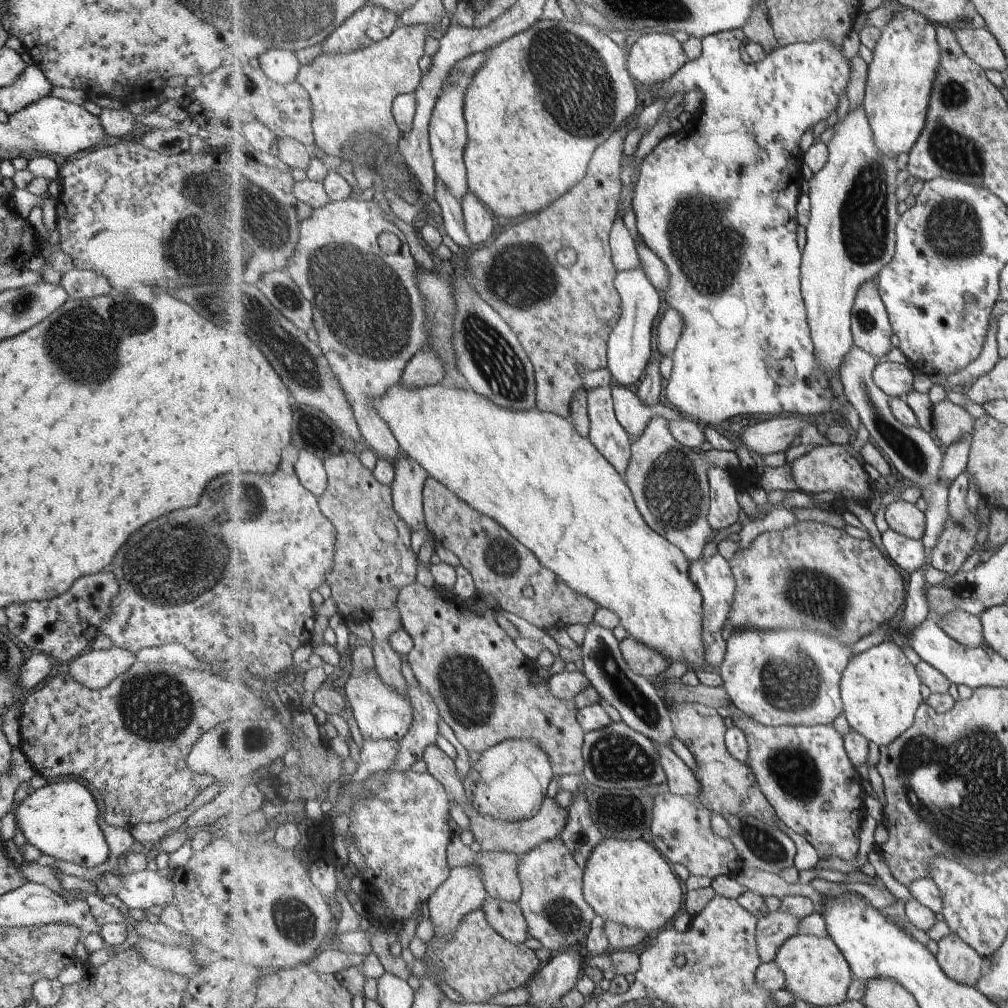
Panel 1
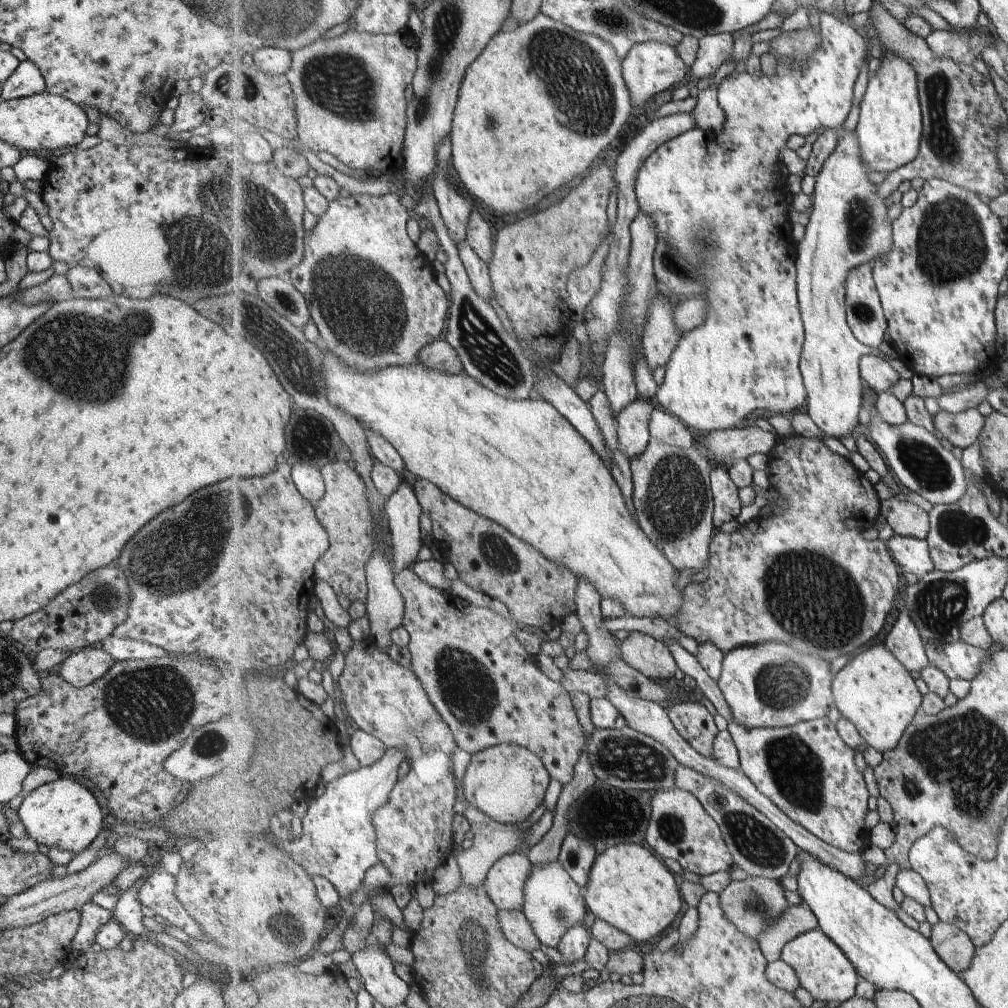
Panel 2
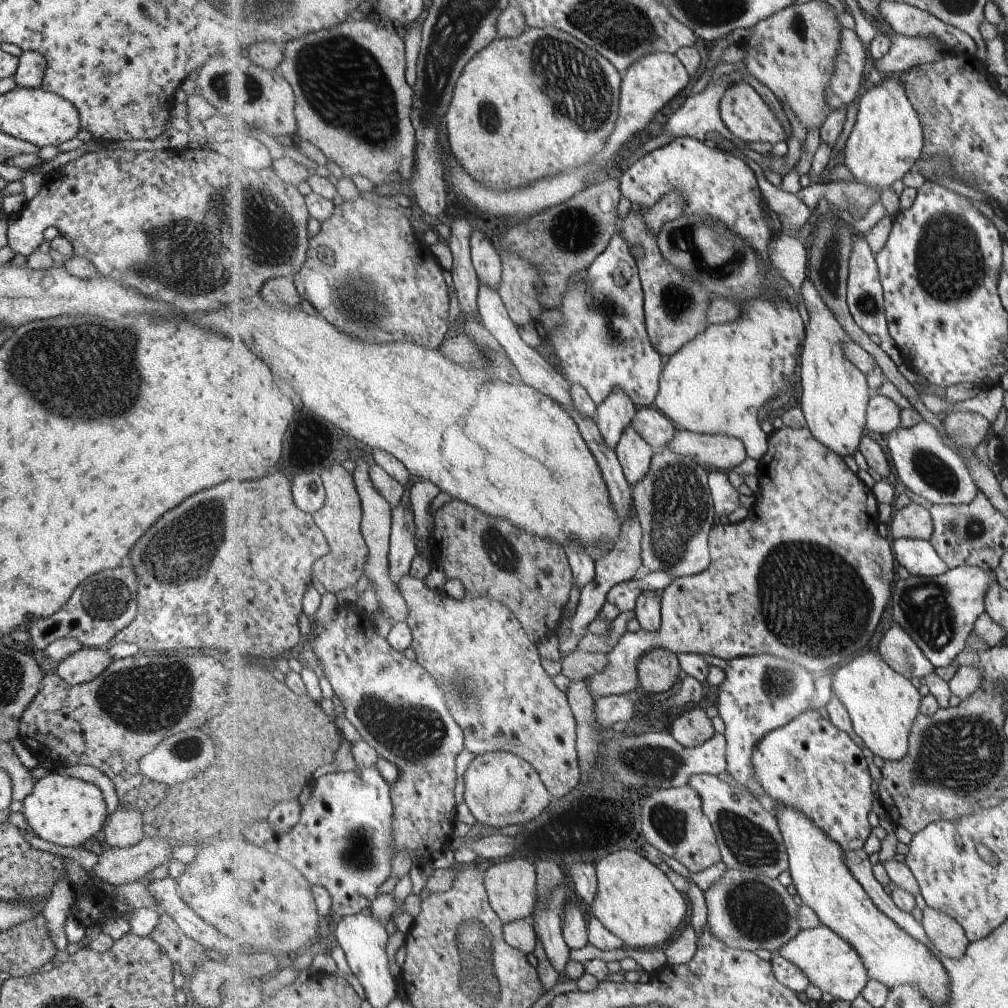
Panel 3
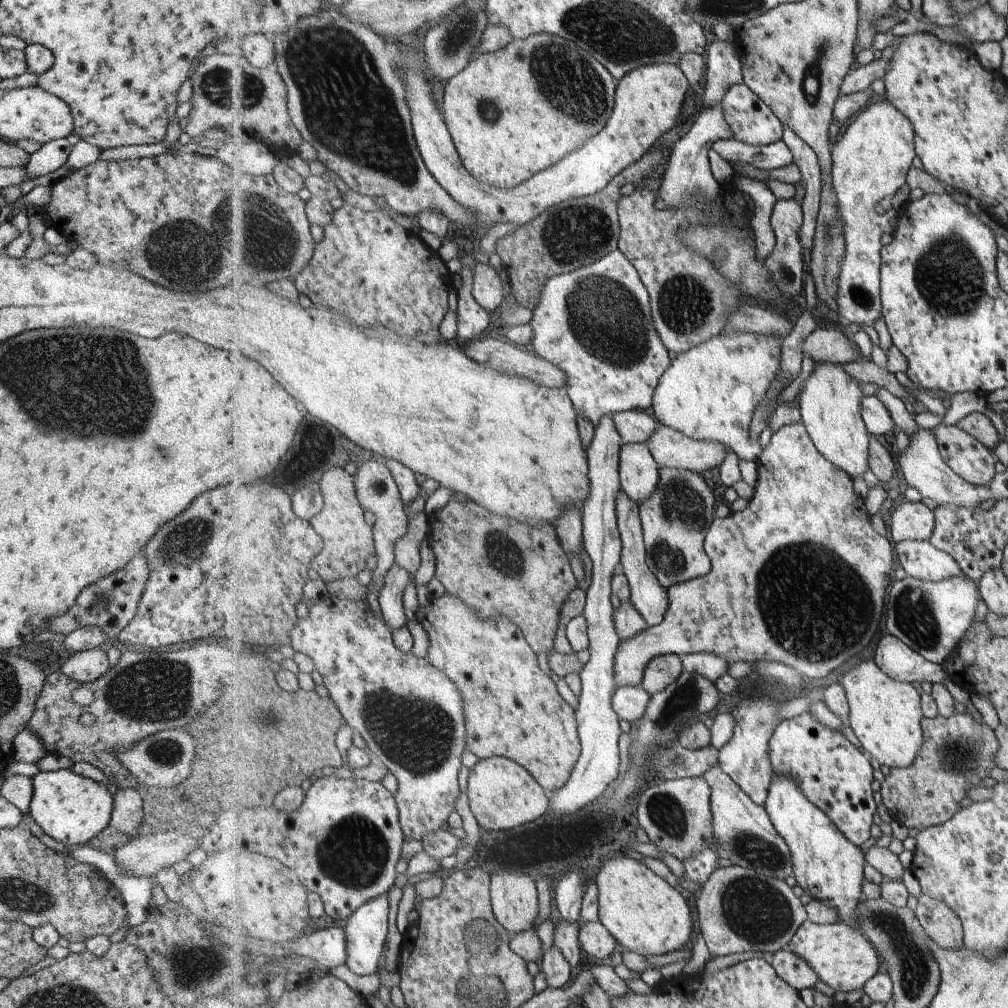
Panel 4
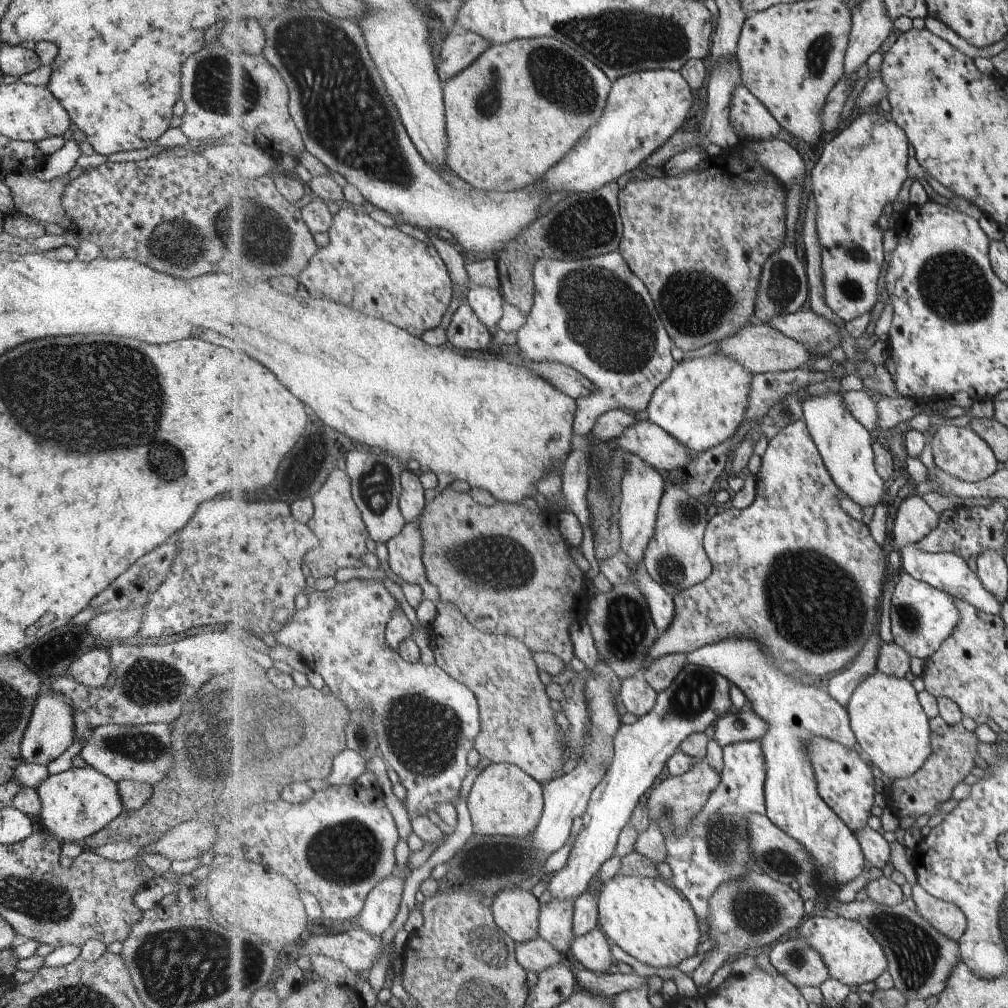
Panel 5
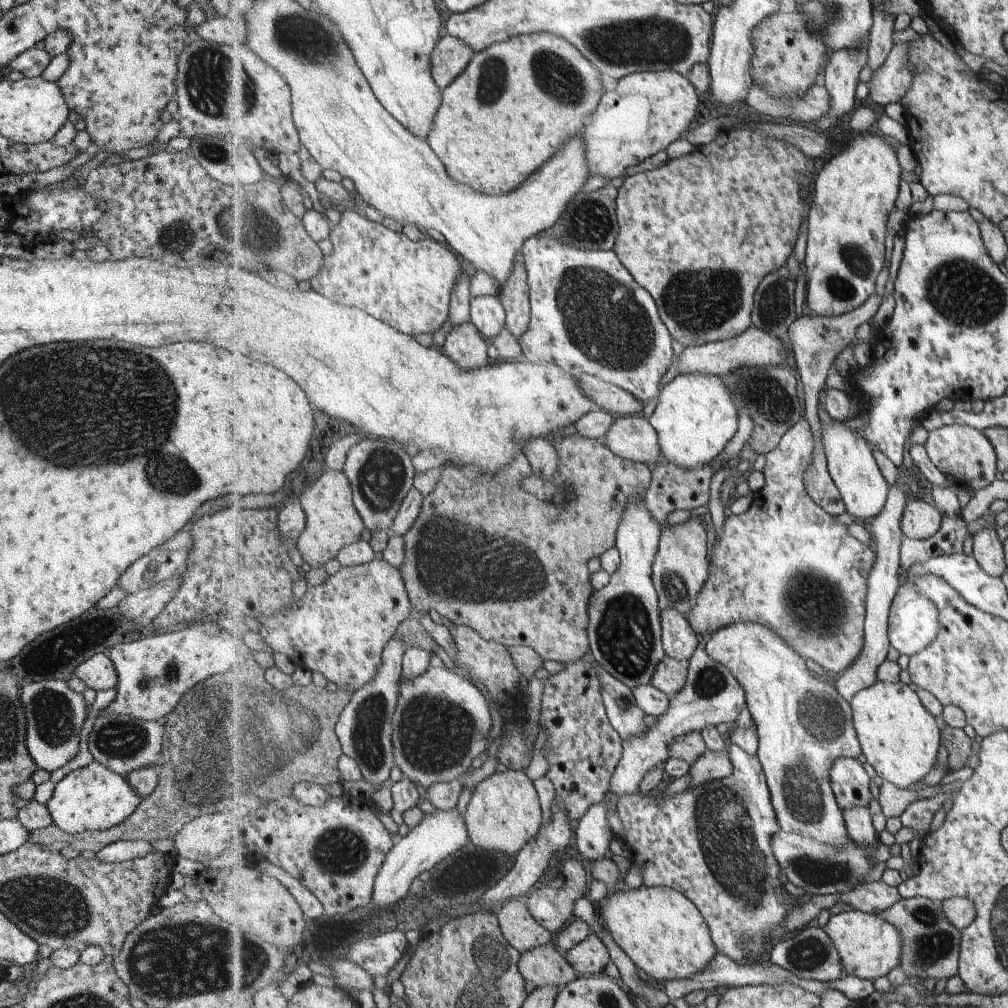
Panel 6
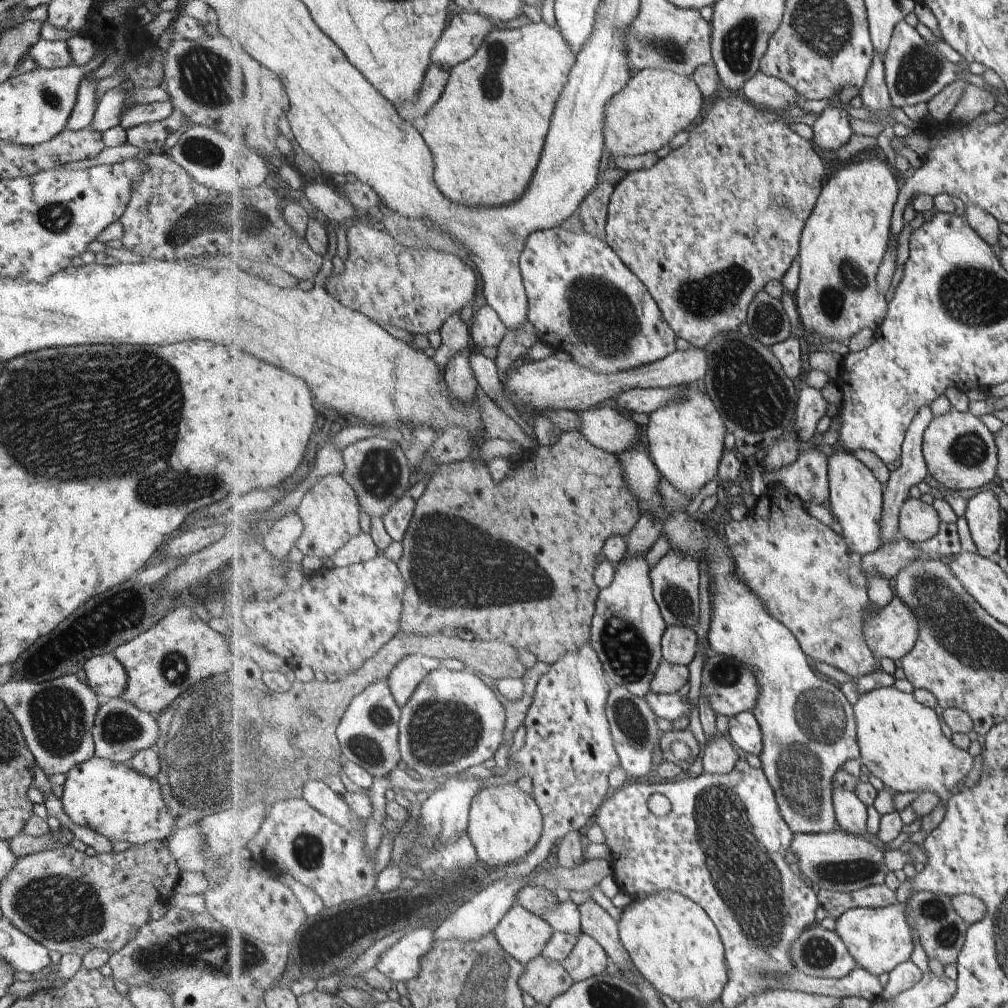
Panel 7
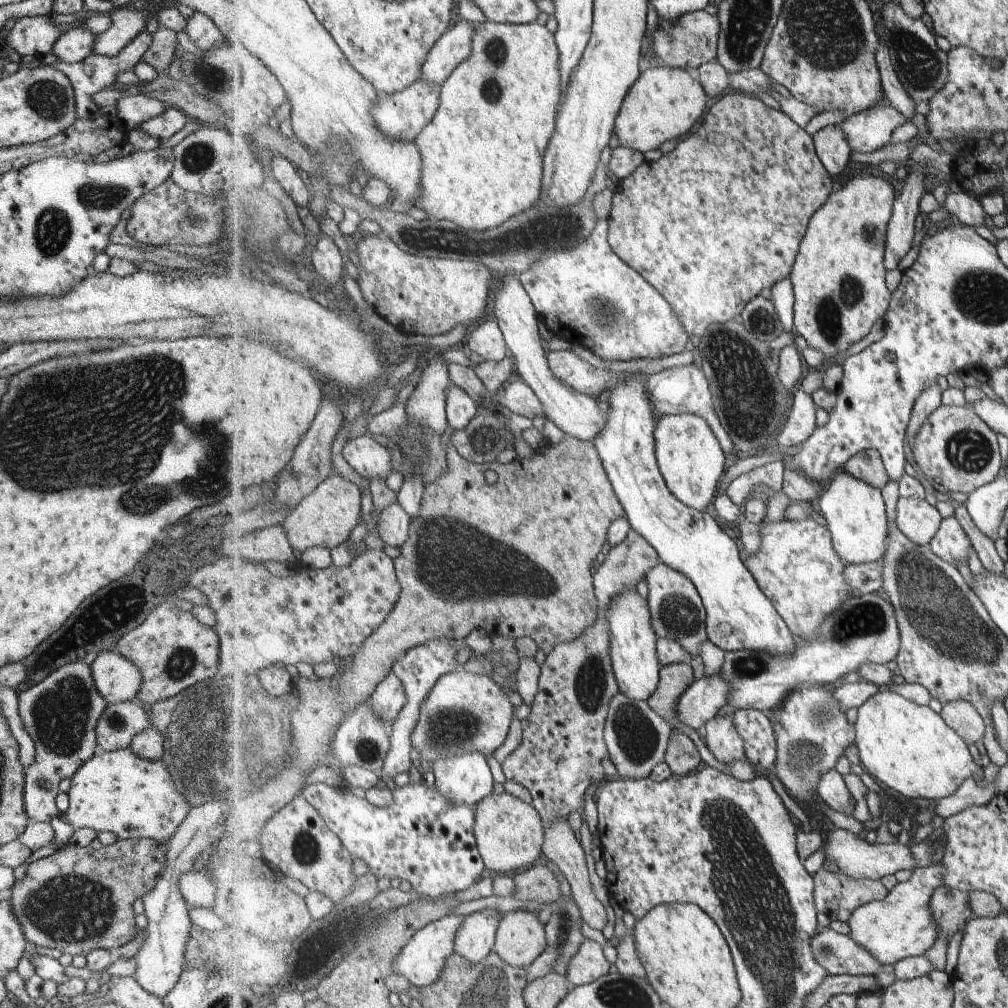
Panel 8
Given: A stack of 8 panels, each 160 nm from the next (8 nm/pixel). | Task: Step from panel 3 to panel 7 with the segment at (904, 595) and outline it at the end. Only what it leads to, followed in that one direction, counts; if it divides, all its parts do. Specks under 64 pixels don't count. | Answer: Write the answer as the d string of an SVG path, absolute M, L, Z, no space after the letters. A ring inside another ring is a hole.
M901 597L895 598L882 609L877 609L873 604L866 609L866 622L864 635L876 658L883 657L894 660L902 659L915 648L920 637L920 620L915 611Z

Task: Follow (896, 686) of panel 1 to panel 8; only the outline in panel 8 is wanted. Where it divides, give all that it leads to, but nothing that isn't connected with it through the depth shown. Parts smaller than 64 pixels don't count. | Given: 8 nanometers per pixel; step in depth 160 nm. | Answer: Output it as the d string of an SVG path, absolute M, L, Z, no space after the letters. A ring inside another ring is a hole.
M891 689L878 692L858 708L855 726L861 763L878 781L905 798L941 800L980 771L966 739L947 724L942 713Z

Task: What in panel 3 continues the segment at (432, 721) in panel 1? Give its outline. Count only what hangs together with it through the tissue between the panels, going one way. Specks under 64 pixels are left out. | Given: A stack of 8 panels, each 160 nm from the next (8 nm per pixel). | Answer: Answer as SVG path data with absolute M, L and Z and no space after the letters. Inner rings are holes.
M377 766L356 768L346 773L332 772L323 775L313 783L313 794L307 806L303 808L303 818L289 832L289 860L297 864L297 869L311 884L321 885L331 893L333 912L339 916L357 914L373 904L381 884L391 874L391 862L394 857L393 839L393 800L391 800L390 782L382 775Z

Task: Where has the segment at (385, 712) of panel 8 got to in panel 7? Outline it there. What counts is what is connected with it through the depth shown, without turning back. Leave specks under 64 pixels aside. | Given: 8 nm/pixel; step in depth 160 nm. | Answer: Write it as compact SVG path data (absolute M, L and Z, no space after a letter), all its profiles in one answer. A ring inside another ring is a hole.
M417 654L405 657L389 676L391 690L403 706L431 672L442 667L440 659Z

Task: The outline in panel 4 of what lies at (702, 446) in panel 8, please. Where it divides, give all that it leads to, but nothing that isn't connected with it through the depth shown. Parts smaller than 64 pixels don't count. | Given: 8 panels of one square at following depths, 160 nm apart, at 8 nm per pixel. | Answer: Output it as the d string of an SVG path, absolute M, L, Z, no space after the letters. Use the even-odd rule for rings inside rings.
M727 330L687 352L678 353L655 391L652 414L663 425L680 430L688 437L725 443L741 459L757 463L764 447L759 438L751 436L751 420L757 404L763 400L765 392L780 372L781 341L782 337L779 335Z

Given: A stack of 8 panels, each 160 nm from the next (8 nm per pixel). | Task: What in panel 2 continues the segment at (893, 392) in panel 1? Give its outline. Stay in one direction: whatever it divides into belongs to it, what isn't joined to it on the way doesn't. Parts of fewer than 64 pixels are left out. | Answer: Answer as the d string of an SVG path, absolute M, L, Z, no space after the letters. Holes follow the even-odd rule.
M863 356L860 370L863 381L877 394L888 392L901 379L899 372L891 366L891 362L879 356Z

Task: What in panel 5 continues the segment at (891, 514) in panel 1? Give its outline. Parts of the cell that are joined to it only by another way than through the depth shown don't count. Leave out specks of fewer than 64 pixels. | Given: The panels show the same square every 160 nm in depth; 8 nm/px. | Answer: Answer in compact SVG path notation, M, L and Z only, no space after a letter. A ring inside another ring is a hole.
M921 496L907 497L894 518L895 543L900 547L917 545L927 538L940 523L941 514L935 512Z

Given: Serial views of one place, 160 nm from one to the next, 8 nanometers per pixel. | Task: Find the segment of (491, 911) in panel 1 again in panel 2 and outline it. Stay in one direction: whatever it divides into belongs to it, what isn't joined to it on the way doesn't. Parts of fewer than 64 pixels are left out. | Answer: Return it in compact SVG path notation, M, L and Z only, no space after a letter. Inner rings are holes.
M501 910L499 921L506 938L514 946L529 953L533 950L540 950L541 940L535 934L534 927L522 910Z

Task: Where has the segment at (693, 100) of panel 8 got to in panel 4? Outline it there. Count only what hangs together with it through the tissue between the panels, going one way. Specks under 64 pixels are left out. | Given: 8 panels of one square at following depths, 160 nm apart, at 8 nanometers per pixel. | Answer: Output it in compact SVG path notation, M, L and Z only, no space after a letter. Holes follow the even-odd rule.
M413 36L407 37L396 37L395 40L406 60L404 67L408 76L408 102L412 110L414 136L419 150L422 151L423 160L439 184L459 204L467 207L485 223L513 222L522 226L537 218L544 210L550 209L553 204L601 192L622 170L637 162L647 151L653 150L657 140L677 124L685 94L692 85L677 63L660 62L632 70L618 82L614 113L601 132L587 141L584 147L573 151L562 161L537 173L519 186L500 189L481 182L467 170L444 115L437 112L437 106L429 96L431 92L423 78L425 58L422 62L419 60L413 48Z

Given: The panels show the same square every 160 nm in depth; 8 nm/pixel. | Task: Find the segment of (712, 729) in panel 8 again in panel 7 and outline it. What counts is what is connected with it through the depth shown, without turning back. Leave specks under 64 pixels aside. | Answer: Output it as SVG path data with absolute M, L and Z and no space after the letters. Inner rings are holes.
M719 735L711 741L707 741L702 760L703 772L713 774L730 773L737 766L739 752L735 750L735 746L729 740L725 740Z

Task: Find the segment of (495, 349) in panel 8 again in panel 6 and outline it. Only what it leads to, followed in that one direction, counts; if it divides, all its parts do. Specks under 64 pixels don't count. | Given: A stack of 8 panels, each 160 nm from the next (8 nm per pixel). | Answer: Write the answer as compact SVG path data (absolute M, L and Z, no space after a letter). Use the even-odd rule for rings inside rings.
M479 295L473 298L470 320L483 336L495 338L507 324L506 308L499 295Z

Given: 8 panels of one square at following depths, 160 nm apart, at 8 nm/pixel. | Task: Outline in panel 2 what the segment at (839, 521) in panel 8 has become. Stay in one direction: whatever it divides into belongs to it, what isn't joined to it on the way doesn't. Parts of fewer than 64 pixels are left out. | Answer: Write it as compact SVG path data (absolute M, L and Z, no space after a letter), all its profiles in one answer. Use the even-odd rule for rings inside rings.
M842 132L837 150L825 162L821 173L816 178L813 210L803 240L798 246L798 296L804 326L806 342L802 351L800 367L807 390L805 411L827 436L835 439L845 438L856 432L861 414L861 401L866 392L860 361L863 356L873 355L885 358L899 372L901 379L911 380L914 373L899 358L890 358L874 347L863 344L851 330L847 318L847 278L849 272L865 262L872 264L881 254L889 254L893 250L893 222L889 220L889 202L881 198L877 192L877 184L871 182L871 168L861 158L861 146L857 132Z

